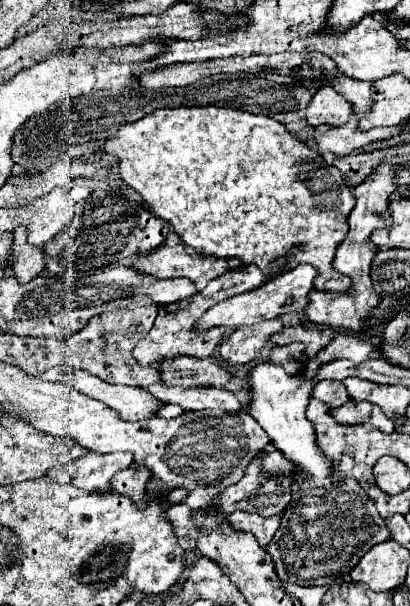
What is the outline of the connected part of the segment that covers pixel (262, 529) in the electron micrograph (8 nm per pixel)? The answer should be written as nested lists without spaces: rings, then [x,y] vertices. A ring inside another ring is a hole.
[[[232,512],[232,524],[234,528],[242,530],[242,532],[250,532],[256,536],[258,544],[262,548],[266,548],[266,544],[272,540],[276,528],[280,526],[280,518],[278,516],[270,516],[264,518],[260,514],[248,514],[248,512]]]

